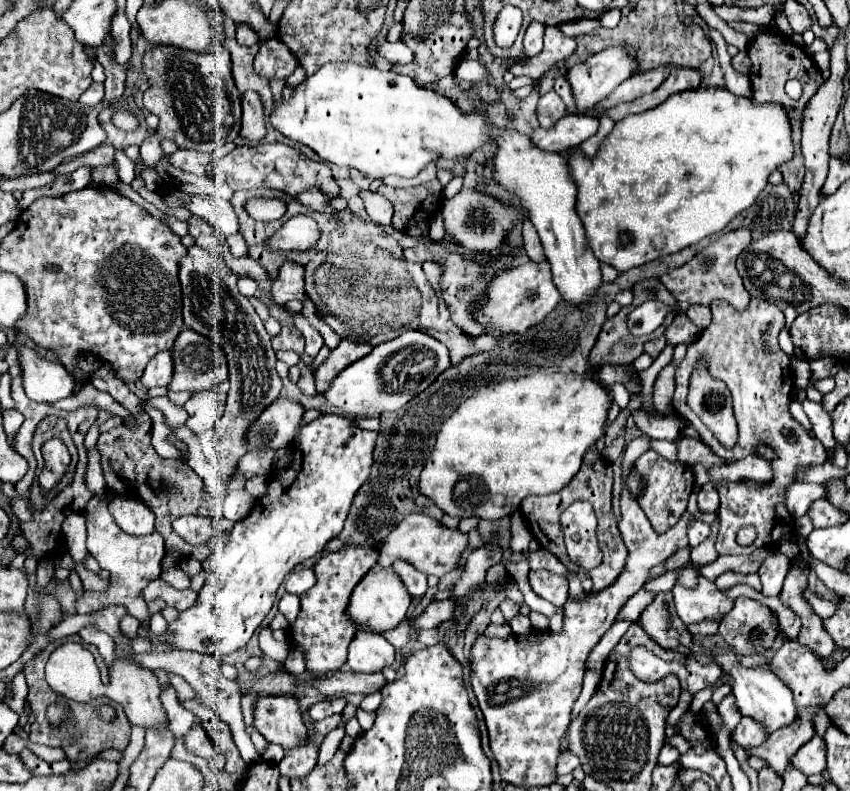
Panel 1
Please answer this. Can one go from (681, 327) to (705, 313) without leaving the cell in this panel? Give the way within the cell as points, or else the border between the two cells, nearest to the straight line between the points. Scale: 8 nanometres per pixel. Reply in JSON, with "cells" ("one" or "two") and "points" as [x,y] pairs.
{"cells":"two","points":[[686,312],[686,315],[690,316],[692,323],[696,327],[698,327],[698,329],[701,330]]}

